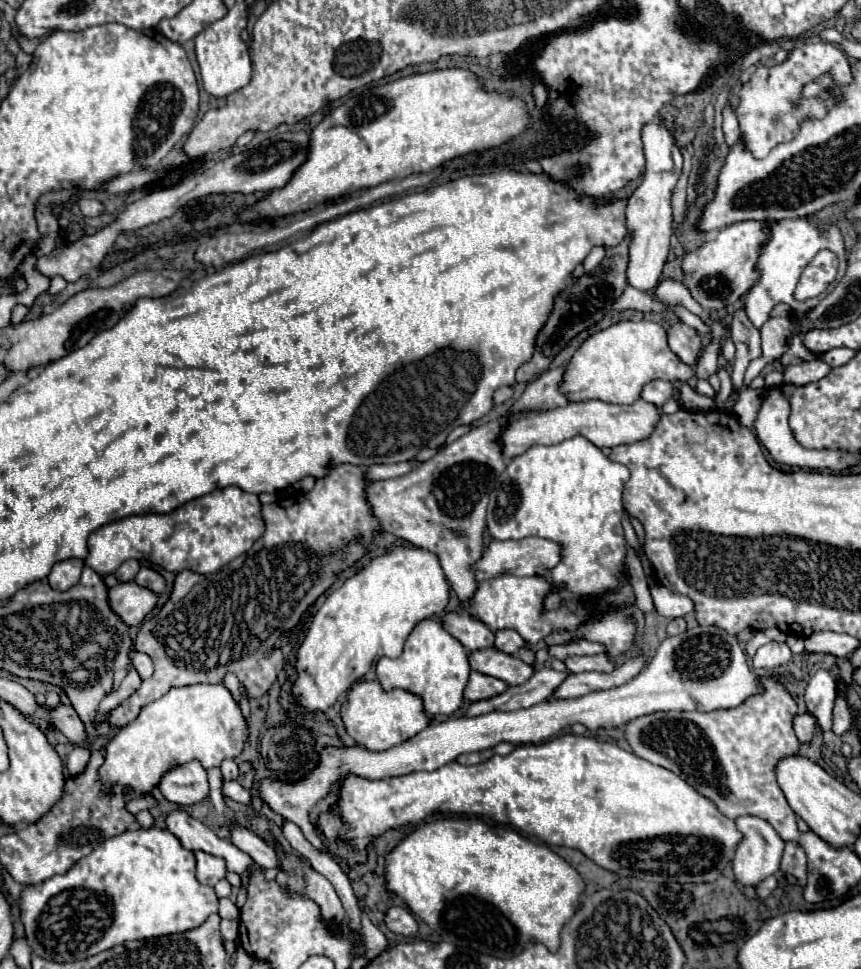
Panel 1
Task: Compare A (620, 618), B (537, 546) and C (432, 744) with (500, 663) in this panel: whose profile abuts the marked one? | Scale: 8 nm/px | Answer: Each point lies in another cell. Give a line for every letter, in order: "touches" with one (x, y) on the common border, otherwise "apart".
A: apart
B: apart
C: apart

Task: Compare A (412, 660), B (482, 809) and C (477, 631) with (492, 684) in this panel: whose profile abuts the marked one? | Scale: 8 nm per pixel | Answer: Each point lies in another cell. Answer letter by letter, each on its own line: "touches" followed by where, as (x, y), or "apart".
A: touches (465, 687)
B: apart
C: apart

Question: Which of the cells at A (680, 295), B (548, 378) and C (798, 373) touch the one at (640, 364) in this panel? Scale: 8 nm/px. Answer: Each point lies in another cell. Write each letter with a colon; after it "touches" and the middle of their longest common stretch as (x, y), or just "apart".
A: apart
B: touches (561, 385)
C: apart

